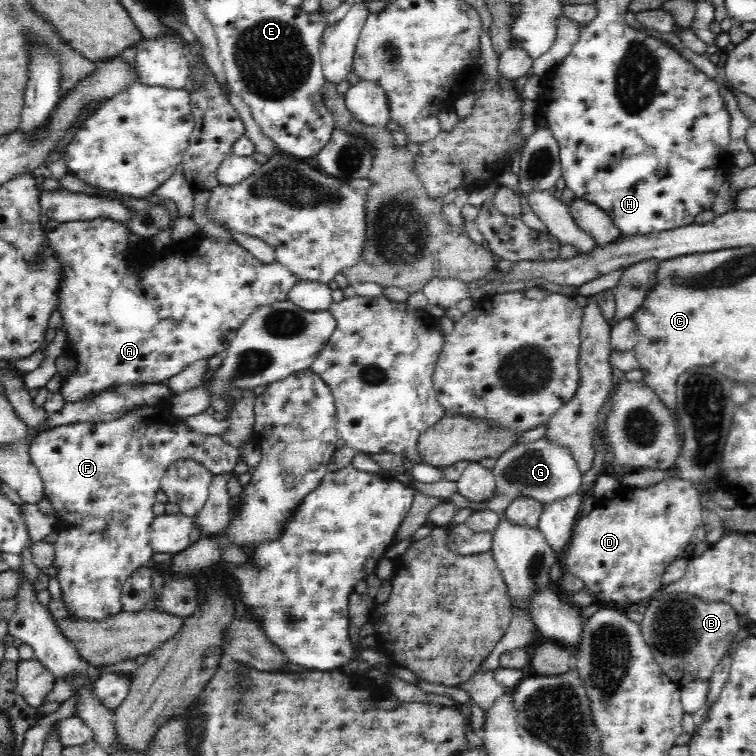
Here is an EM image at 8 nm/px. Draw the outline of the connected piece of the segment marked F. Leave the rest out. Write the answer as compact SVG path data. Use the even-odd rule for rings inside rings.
M169 402L164 404L156 404L156 406L143 406L138 410L127 412L124 416L107 423L74 423L55 426L53 429L40 430L39 434L31 440L29 446L29 455L32 464L38 469L46 492L46 497L50 500L53 509L57 514L58 538L54 541L55 559L53 565L58 568L57 579L60 582L63 596L62 600L66 604L66 608L70 610L70 619L86 619L86 620L104 620L108 616L114 616L121 611L120 592L126 579L138 570L140 567L148 566L150 556L152 556L152 547L148 543L148 534L150 534L150 525L155 519L153 506L156 503L155 496L157 490L160 489L161 480L168 470L168 467L178 462L180 459L192 459L202 464L213 475L228 474L232 472L238 457L241 455L239 449L232 447L230 443L225 441L222 436L208 436L207 434L198 434L192 432L186 427L186 418L177 417L171 413Z

